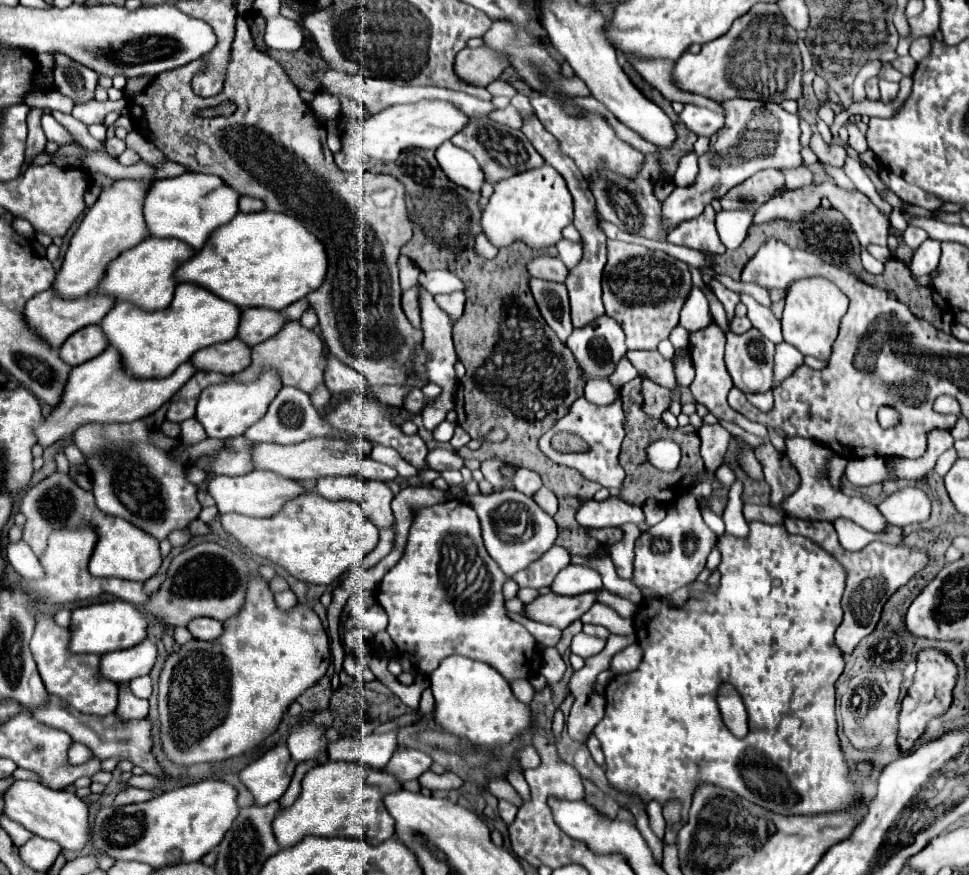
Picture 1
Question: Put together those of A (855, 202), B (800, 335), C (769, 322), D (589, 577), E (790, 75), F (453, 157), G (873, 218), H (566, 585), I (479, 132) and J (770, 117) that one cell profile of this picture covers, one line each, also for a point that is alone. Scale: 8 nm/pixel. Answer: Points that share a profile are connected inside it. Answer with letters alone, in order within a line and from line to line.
A G
B
C
D H
E
F
I
J

